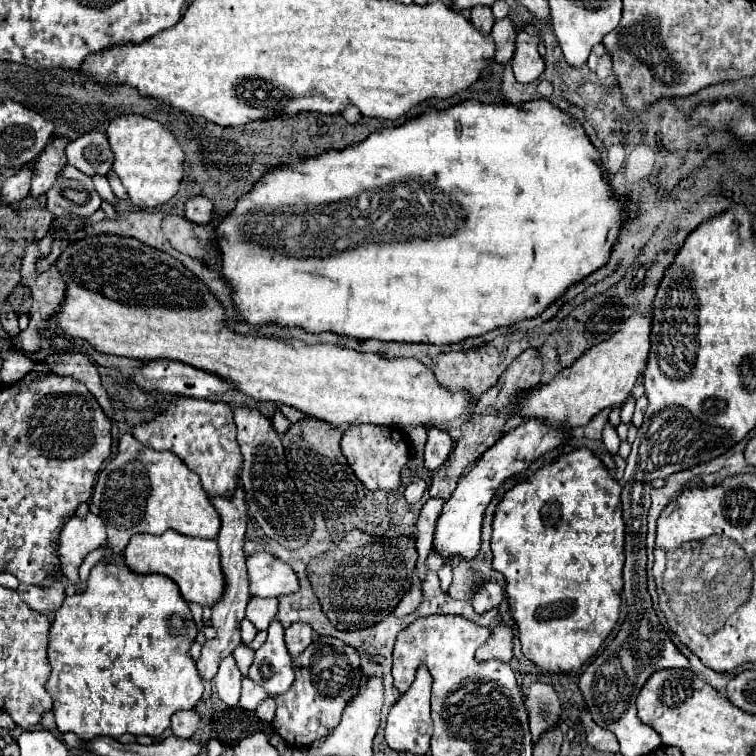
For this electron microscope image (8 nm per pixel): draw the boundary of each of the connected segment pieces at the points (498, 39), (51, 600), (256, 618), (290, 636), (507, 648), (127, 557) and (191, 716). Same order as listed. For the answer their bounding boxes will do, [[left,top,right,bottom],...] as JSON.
[[491,17,515,63],[17,575,67,615],[245,597,277,629],[285,623,313,657],[475,625,513,663],[121,531,223,607],[171,711,199,737]]

